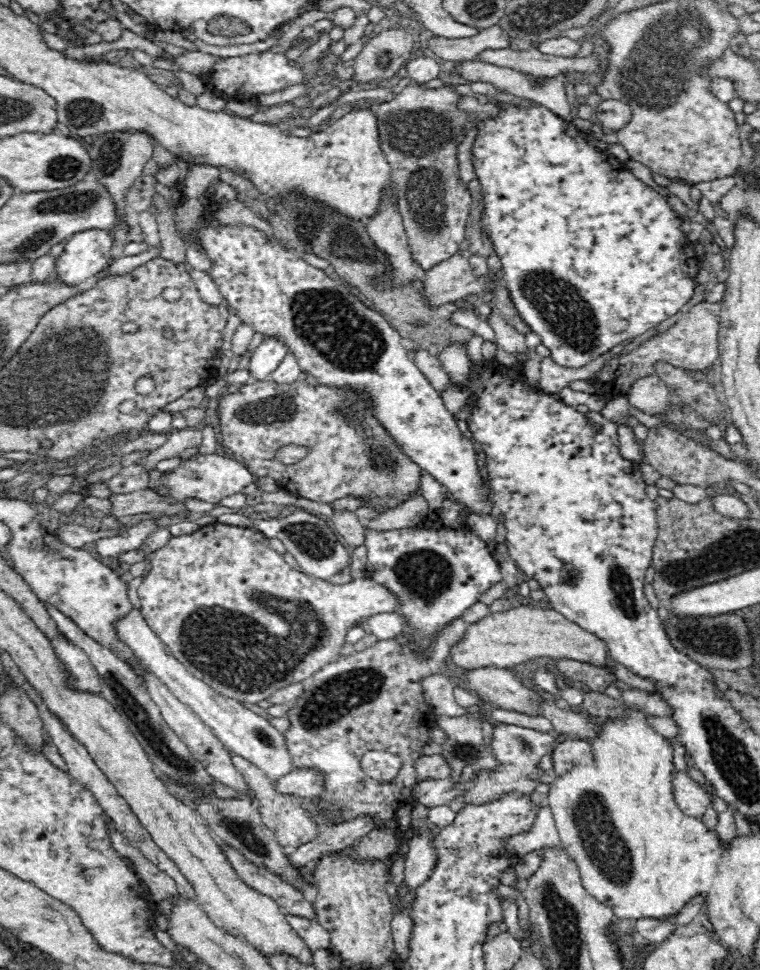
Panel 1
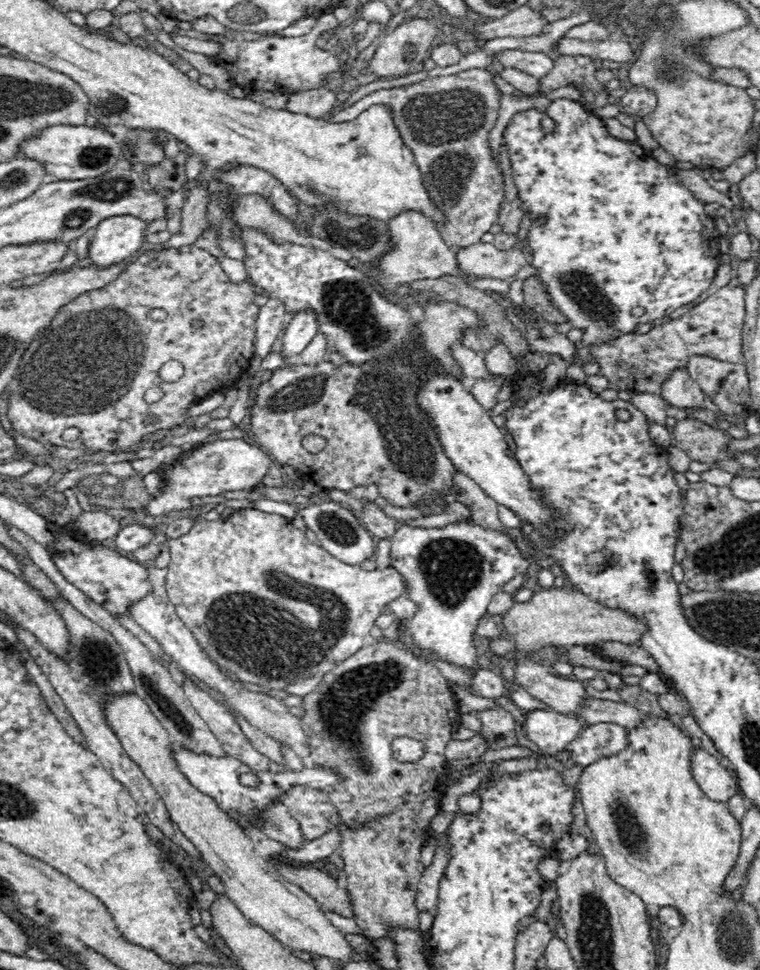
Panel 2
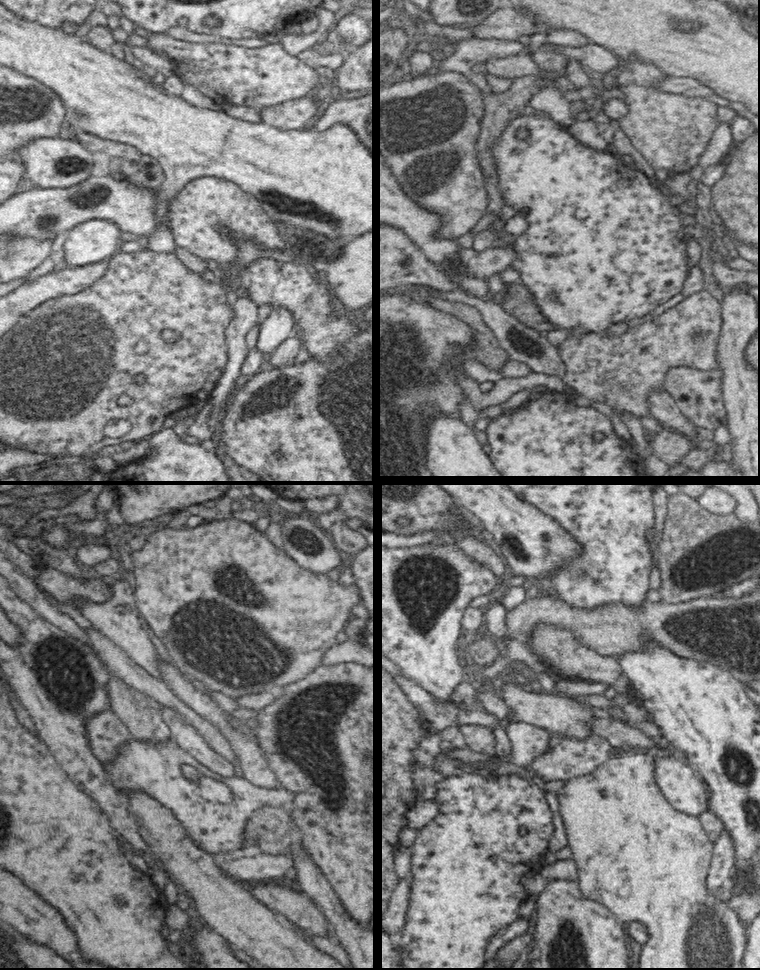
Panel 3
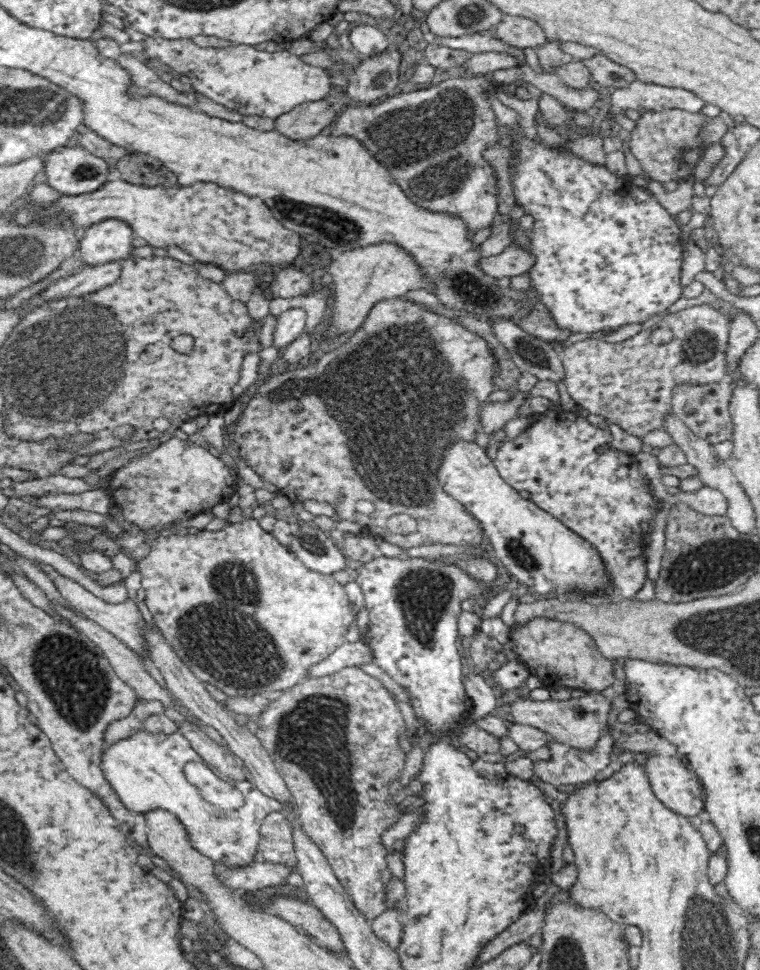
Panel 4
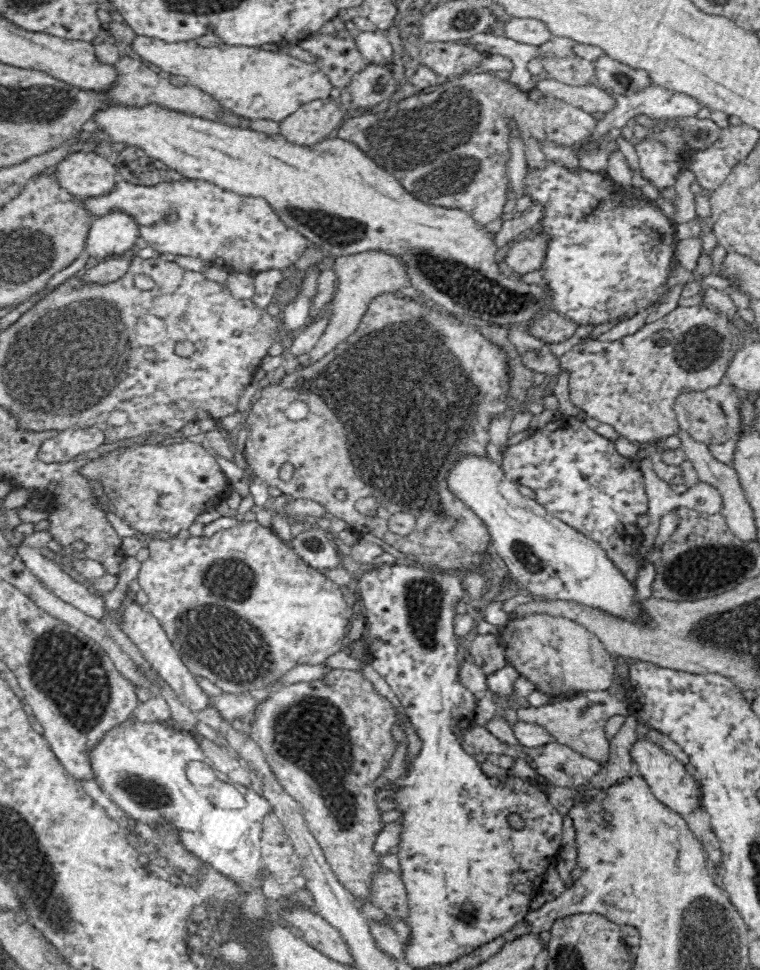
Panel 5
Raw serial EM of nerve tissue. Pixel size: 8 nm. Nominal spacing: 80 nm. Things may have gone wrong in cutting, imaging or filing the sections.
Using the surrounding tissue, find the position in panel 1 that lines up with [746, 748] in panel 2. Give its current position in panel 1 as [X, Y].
[719, 764]

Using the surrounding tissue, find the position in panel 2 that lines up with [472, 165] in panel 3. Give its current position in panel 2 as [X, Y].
[499, 161]

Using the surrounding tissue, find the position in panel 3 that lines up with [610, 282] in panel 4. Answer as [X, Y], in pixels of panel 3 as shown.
[607, 272]

